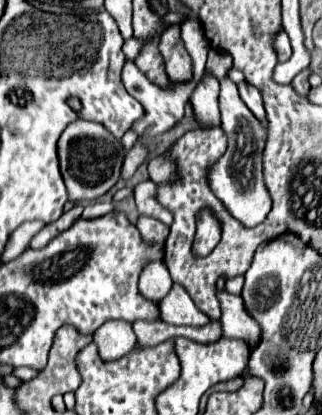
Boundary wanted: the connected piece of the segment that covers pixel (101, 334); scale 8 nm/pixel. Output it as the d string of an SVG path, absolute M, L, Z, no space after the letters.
M106 320L96 332L94 332L94 344L98 346L98 354L104 362L118 360L132 352L136 346L136 334L132 330L130 322L122 320Z

